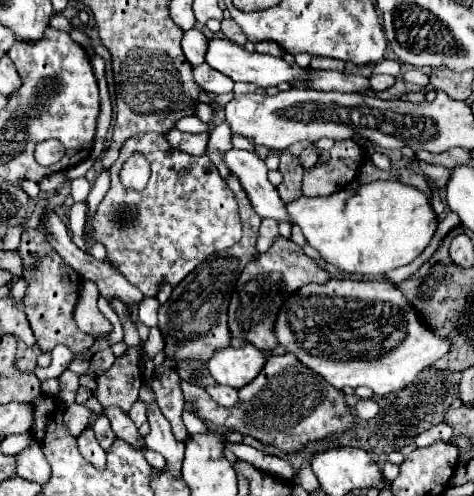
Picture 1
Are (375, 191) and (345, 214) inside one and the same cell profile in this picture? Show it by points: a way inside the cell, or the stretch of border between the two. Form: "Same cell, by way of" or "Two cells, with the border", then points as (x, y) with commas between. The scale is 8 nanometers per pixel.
Same cell, by way of (356, 214)

